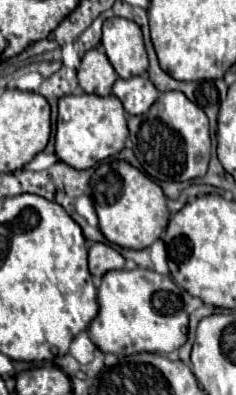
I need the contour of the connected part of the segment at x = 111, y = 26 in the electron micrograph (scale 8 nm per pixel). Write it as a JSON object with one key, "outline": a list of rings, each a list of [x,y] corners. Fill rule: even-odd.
{"outline":[[[108,18],[102,26],[102,46],[120,78],[126,80],[146,74],[148,54],[140,26],[132,20]]]}

